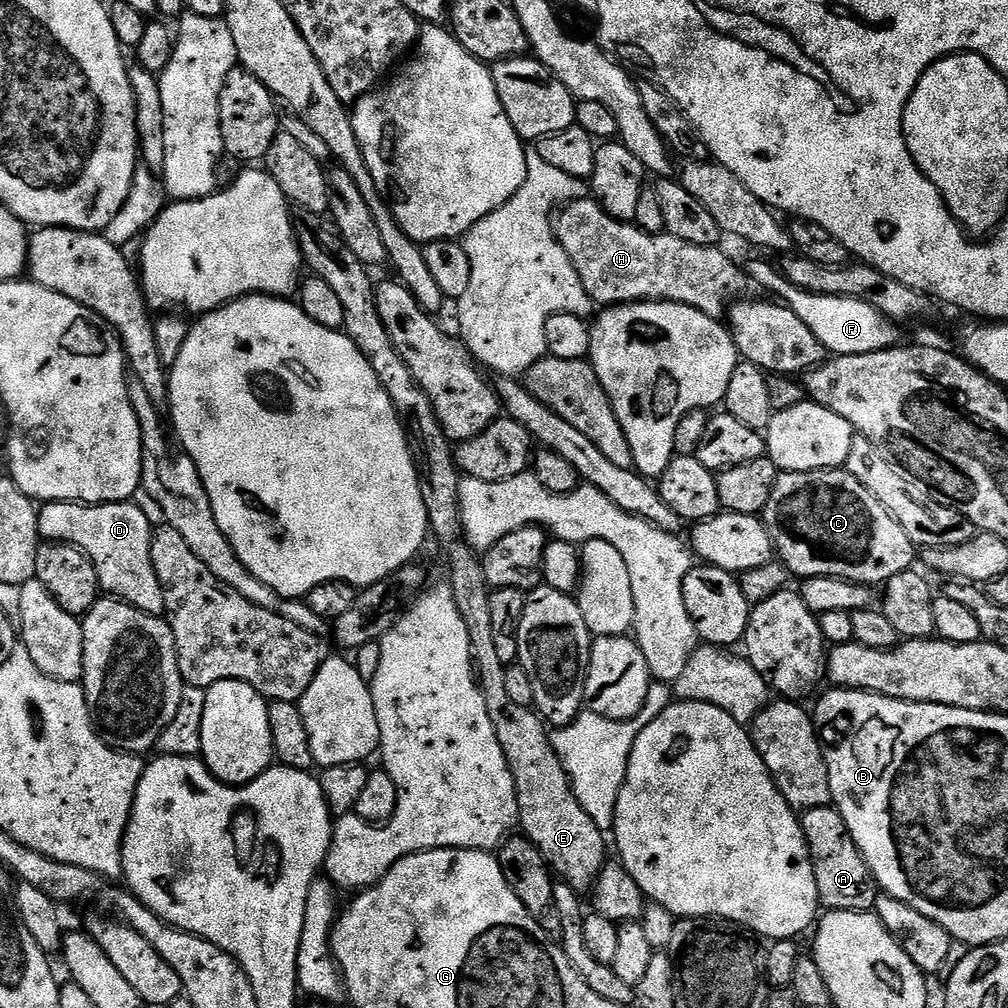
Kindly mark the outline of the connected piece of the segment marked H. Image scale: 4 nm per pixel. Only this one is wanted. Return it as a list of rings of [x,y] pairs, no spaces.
[[[592,198],[571,201],[559,213],[554,227],[556,238],[572,259],[572,265],[580,275],[582,286],[588,291],[588,297],[600,306],[634,304],[646,300],[673,300],[676,304],[688,304],[691,308],[716,318],[721,315],[719,312],[743,290],[744,280],[746,284],[746,276],[741,265],[720,252],[719,247],[703,248],[687,244],[667,234],[645,232],[635,223],[615,220]]]

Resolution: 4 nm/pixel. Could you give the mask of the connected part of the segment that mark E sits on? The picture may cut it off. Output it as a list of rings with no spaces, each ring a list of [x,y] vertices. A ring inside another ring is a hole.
[[[518,710],[506,719],[495,720],[492,717],[491,724],[498,735],[508,768],[515,778],[521,833],[537,846],[557,877],[560,875],[578,894],[589,893],[608,862],[606,844],[602,841],[605,839],[577,802],[571,781],[549,741],[545,723],[531,711]],[[511,744],[537,745],[530,752],[516,752]]]

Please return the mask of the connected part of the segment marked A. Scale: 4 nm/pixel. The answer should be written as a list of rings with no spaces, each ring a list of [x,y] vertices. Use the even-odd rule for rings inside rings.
[[[835,807],[810,808],[803,813],[804,837],[808,839],[808,849],[812,852],[812,862],[816,866],[816,881],[820,903],[825,909],[837,912],[872,912],[876,904],[876,888],[868,881],[869,861],[865,853],[852,840],[846,822]]]

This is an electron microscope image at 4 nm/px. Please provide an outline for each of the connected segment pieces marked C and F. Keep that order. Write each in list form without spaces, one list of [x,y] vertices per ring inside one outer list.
[[[824,468],[820,472],[785,472],[777,475],[775,484],[771,485],[768,499],[762,509],[762,519],[764,525],[768,528],[768,533],[772,539],[772,546],[779,563],[788,569],[793,577],[805,576],[839,576],[842,580],[850,580],[854,584],[867,584],[869,586],[887,585],[888,580],[895,575],[901,575],[913,567],[916,560],[917,545],[912,543],[908,537],[908,532],[886,511],[883,504],[880,503],[876,493],[867,483],[858,479],[851,471],[844,468]]]
[[[751,260],[747,261],[748,268],[746,264],[746,272],[751,283],[753,280],[758,287],[773,292],[776,295],[773,297],[779,298],[785,305],[790,306],[829,353],[836,356],[849,356],[897,347],[897,325],[878,310],[871,308],[865,300],[846,300],[842,296],[819,296],[807,292],[791,284],[777,265],[775,268],[764,260]]]

